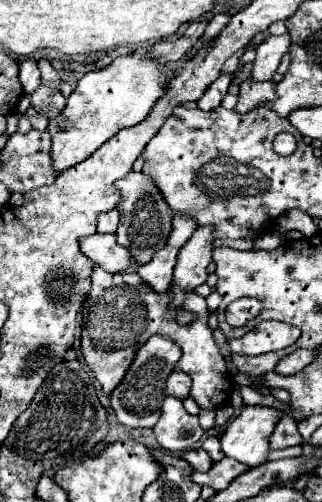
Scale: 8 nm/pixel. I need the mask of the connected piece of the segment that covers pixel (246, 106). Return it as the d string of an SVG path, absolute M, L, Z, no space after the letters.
M244 79L240 83L240 101L236 105L238 113L248 113L254 107L258 107L264 101L274 101L276 99L276 91L274 91L274 81L252 81L252 79Z

